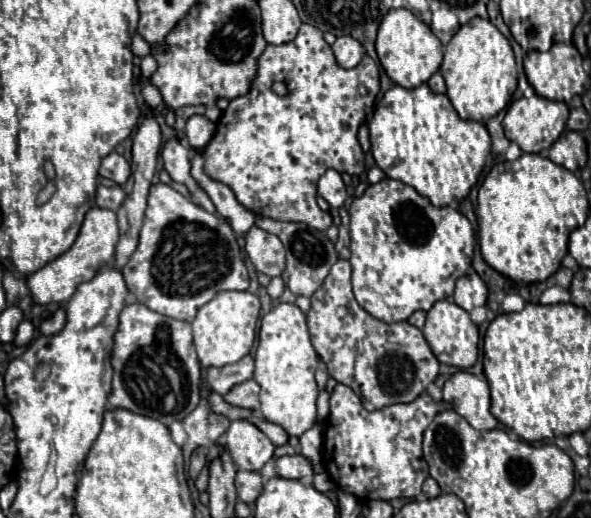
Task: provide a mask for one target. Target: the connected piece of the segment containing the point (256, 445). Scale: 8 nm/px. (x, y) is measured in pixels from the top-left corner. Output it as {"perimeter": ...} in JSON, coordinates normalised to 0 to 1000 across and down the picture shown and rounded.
{"perimeter":[[[418,809],[394,813],[381,840],[381,863],[404,905],[442,909],[442,902],[462,882],[462,855],[431,817]]]}

